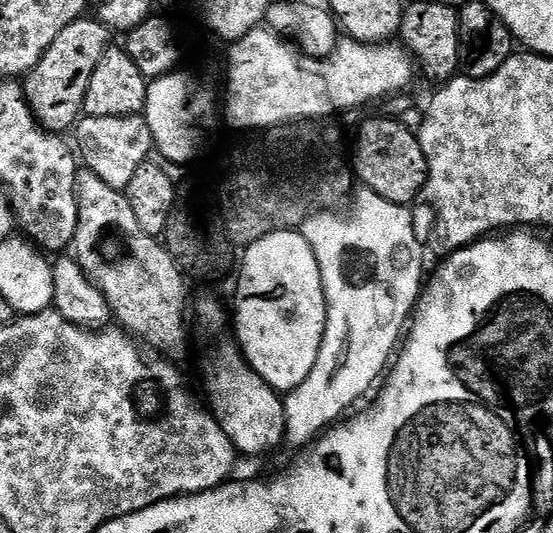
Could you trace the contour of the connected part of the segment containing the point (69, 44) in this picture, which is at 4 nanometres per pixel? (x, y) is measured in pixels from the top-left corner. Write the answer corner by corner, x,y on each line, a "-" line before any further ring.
79,19
65,27
22,81
24,96
32,116
40,129
52,135
66,134
64,132
68,128
71,130
81,120
80,113
85,112
84,101
90,95
94,71
110,49
110,30
96,19
86,20

